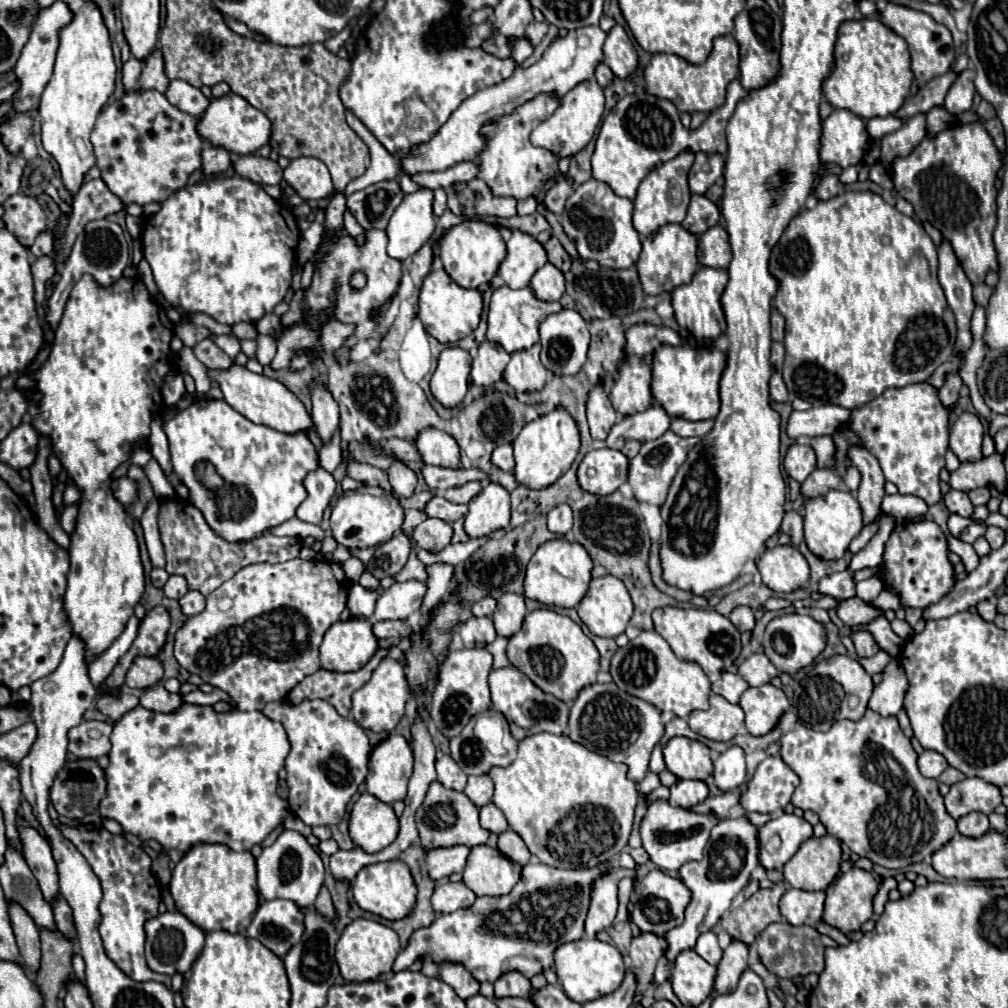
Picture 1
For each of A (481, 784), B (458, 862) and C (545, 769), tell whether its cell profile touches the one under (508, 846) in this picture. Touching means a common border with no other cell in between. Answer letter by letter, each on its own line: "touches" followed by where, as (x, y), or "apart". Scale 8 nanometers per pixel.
A: apart
B: apart
C: touches (521, 839)

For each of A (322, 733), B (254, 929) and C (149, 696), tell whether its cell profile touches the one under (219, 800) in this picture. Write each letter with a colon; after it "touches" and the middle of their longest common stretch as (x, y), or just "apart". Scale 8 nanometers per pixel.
A: touches (285, 733)
B: apart
C: touches (160, 711)

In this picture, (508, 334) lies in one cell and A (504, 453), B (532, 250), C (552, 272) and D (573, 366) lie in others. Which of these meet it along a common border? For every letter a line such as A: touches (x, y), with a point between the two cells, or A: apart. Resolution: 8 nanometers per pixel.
A: apart
B: touches (512, 287)
C: touches (539, 298)
D: touches (555, 312)

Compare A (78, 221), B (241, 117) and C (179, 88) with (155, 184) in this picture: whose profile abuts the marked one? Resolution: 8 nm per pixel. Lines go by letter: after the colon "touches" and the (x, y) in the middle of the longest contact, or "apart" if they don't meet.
A: touches (112, 191)
B: touches (197, 131)
C: touches (179, 107)

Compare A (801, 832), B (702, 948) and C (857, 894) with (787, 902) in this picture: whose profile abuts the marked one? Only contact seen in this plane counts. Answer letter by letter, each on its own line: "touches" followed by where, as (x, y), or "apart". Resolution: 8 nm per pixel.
A: apart
B: apart
C: touches (823, 905)

